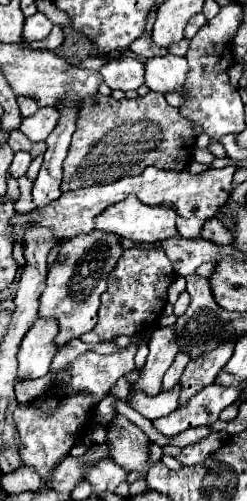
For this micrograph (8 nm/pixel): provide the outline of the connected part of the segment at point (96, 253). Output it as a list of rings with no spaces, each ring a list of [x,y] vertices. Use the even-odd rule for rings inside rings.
[[[91,230],[89,234],[81,232],[73,238],[61,240],[61,248],[55,264],[49,268],[47,288],[41,294],[39,316],[57,318],[59,334],[55,338],[57,346],[63,346],[69,338],[79,338],[97,324],[97,310],[101,294],[107,290],[107,278],[117,260],[121,258],[123,246],[121,238],[113,232]]]

